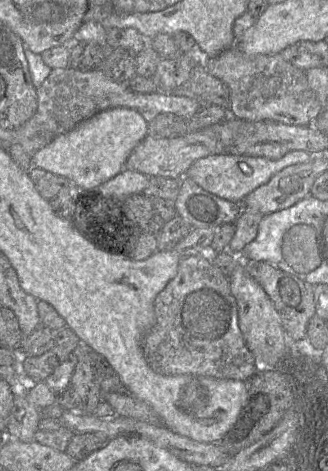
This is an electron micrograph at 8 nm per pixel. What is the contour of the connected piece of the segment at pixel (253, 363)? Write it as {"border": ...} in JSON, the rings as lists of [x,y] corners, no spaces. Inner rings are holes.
{"border":[[[212,255],[181,258],[177,274],[156,296],[154,312],[155,323],[142,340],[145,360],[154,372],[241,381],[257,372],[257,361],[239,328],[229,277],[212,264]]]}

